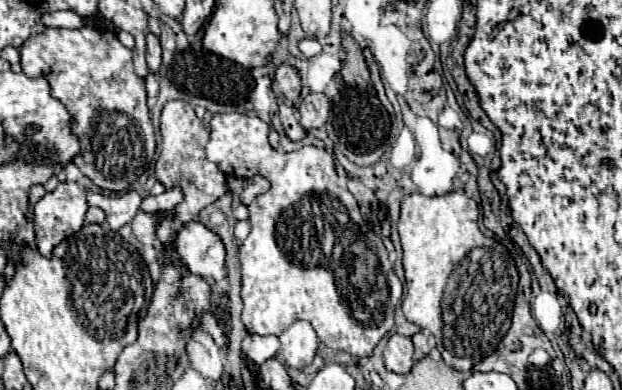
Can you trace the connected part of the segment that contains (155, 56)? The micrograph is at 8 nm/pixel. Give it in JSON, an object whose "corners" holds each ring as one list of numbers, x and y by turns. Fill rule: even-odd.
{"corners":[[147,33,145,37,147,41,147,65,151,73,157,73,159,65,161,65,161,47,159,47,159,39,153,33]]}

